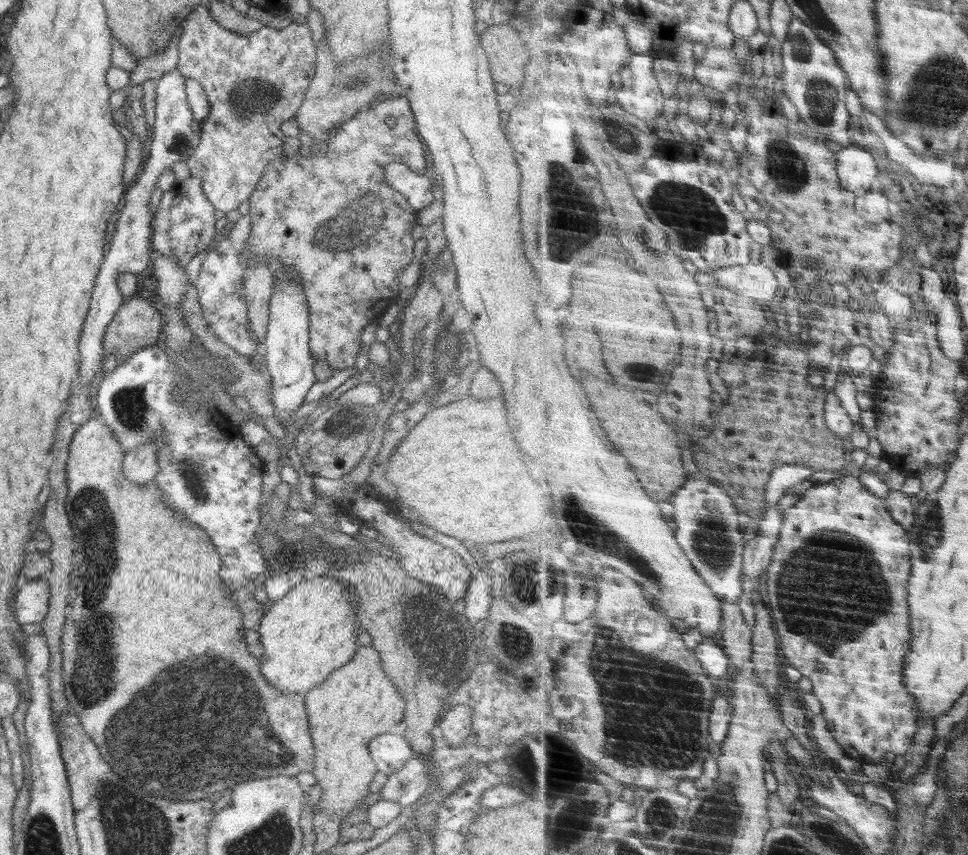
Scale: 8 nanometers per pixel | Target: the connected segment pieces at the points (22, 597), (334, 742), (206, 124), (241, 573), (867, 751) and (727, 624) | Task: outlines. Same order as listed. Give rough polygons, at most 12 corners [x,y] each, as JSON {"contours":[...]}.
{"contours":[[[46,577],[28,580],[13,599],[20,624],[42,622],[49,609]],[[376,650],[305,695],[316,812],[367,808],[406,701]],[[198,5],[177,69],[209,115],[185,161],[219,215],[283,156],[315,76],[308,24],[222,28]],[[157,344],[97,381],[125,452],[157,442],[162,500],[206,531],[236,596],[268,572],[265,463],[191,410]],[[850,474],[786,511],[785,663],[848,758],[919,734],[911,536]],[[722,603],[722,644],[738,673],[755,656],[755,630]]]}

